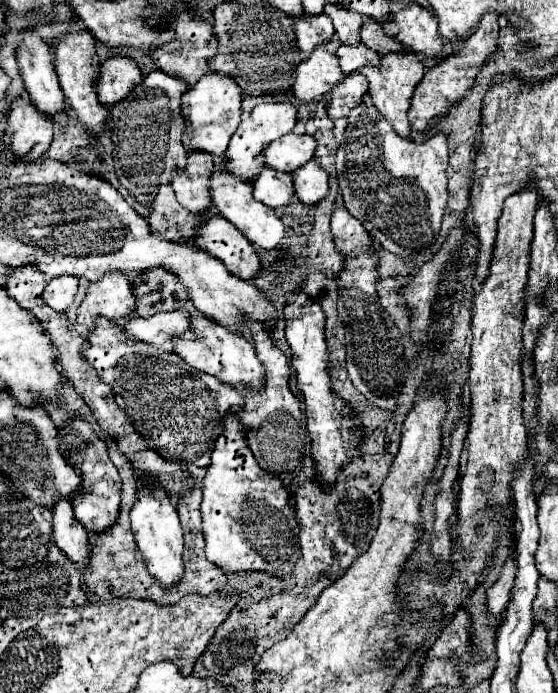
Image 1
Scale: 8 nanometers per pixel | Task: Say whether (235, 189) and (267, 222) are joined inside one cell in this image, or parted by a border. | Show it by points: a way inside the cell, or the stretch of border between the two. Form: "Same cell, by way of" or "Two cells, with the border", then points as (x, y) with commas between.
Same cell, by way of (245, 207)

